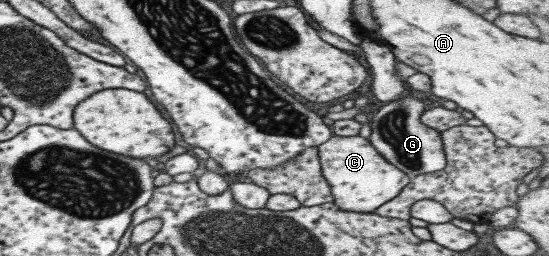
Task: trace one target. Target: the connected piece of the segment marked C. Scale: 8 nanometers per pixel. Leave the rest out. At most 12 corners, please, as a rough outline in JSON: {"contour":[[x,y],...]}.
{"contour":[[359,134],[317,148],[340,211],[374,213],[411,180]]}

